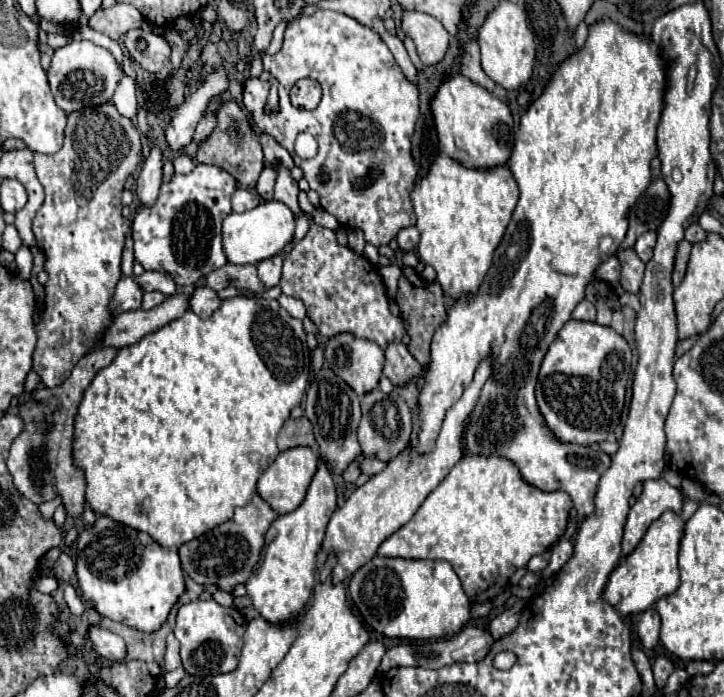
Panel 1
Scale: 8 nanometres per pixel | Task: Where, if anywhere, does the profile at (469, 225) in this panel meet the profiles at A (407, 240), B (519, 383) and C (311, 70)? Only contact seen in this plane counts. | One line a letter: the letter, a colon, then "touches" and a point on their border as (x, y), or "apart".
A: touches (419, 236)
B: touches (504, 230)
C: touches (411, 203)

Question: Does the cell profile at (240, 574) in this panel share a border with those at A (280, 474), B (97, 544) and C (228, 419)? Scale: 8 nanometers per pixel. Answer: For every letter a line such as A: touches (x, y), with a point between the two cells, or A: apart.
A: touches (267, 503)
B: touches (181, 563)
C: touches (219, 523)

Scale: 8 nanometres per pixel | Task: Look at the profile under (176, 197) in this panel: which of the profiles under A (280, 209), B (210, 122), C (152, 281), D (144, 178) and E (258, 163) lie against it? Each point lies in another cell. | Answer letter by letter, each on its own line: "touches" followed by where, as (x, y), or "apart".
A: touches (222, 237)
B: apart
C: touches (166, 273)
D: touches (156, 198)
E: touches (222, 169)

